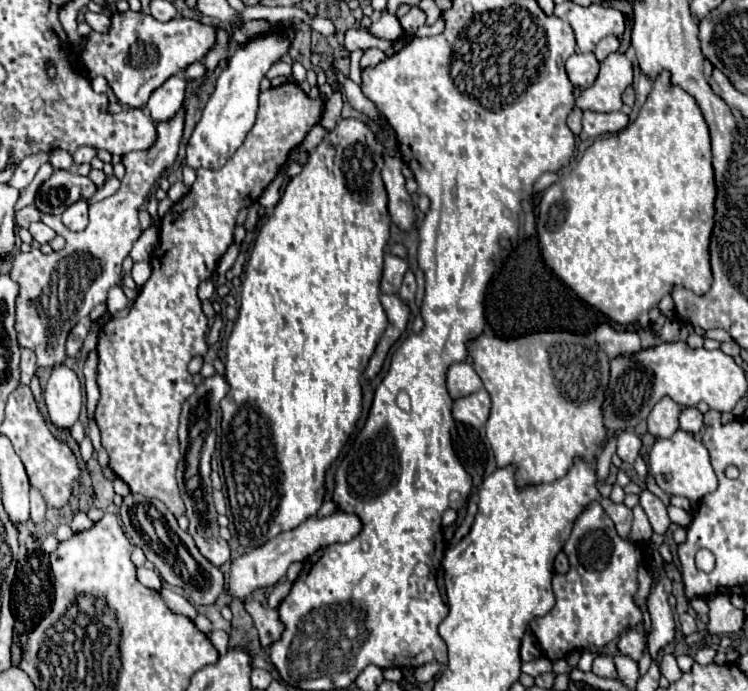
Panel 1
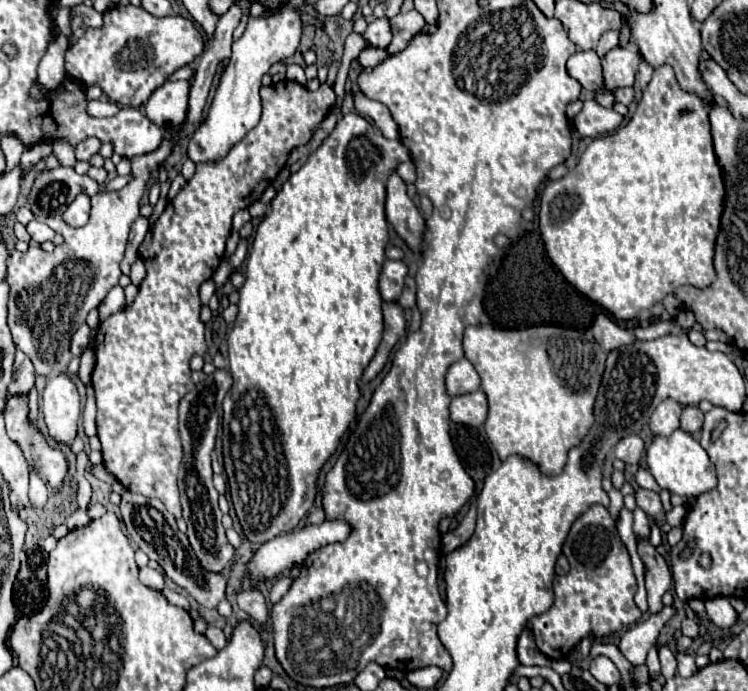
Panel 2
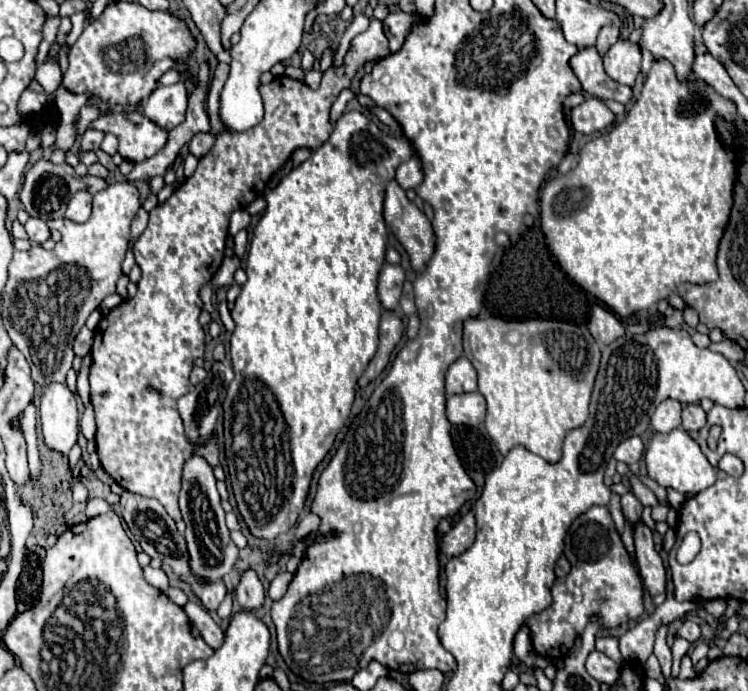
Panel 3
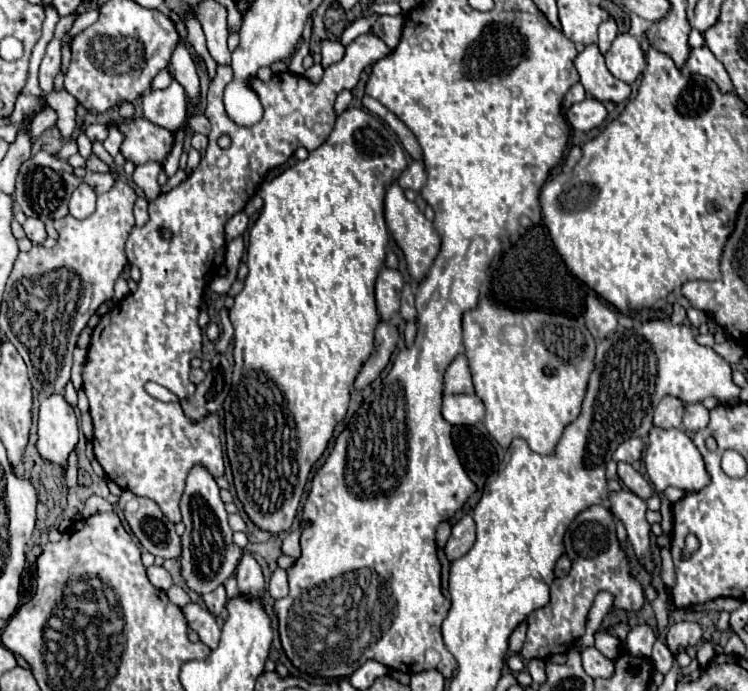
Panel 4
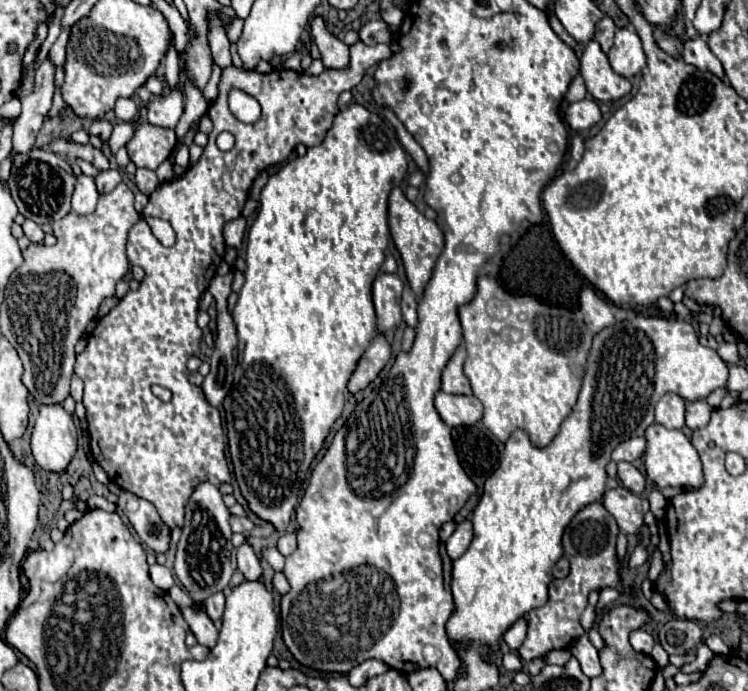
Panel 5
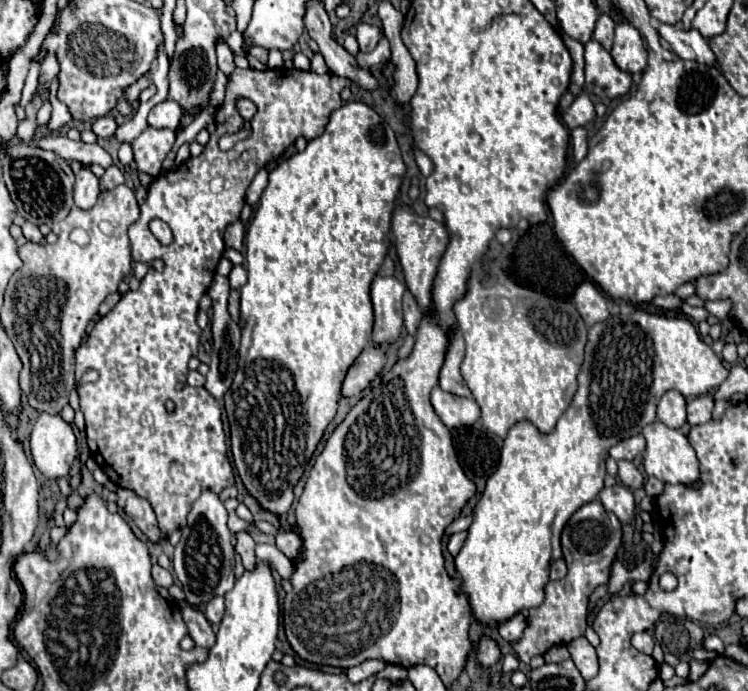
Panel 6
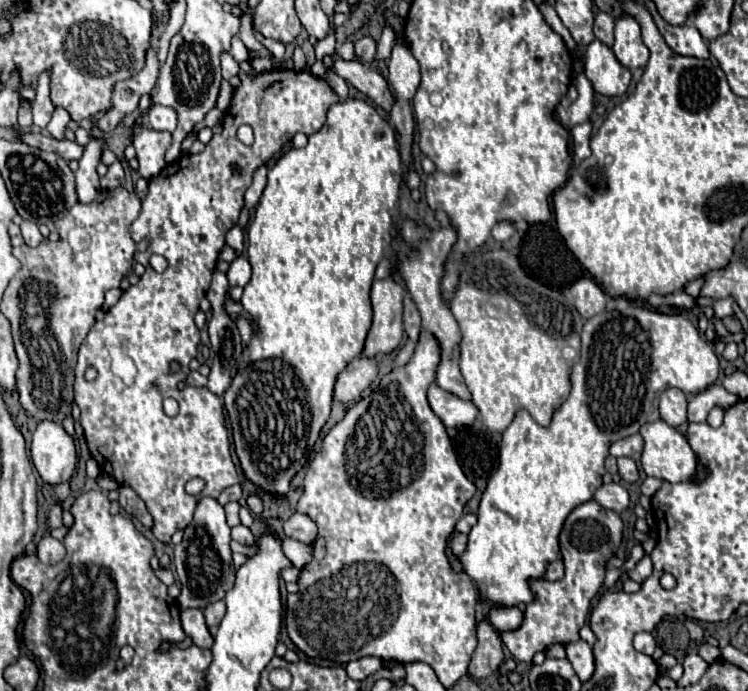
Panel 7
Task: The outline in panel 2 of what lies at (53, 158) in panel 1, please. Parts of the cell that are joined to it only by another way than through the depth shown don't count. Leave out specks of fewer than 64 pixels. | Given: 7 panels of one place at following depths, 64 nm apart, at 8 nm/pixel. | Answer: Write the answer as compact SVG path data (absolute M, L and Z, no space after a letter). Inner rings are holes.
M56 140L54 142L54 154L60 160L62 166L74 166L76 164L76 156L74 156L74 148L70 148L70 144L66 144L66 140Z

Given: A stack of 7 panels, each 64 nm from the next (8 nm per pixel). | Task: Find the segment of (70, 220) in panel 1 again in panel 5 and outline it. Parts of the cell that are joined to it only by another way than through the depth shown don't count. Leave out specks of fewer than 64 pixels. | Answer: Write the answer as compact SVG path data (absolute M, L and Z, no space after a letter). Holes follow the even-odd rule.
M80 174L76 180L76 188L72 194L72 210L76 214L90 214L96 208L98 202L98 190L96 190L96 182L94 176L86 176Z

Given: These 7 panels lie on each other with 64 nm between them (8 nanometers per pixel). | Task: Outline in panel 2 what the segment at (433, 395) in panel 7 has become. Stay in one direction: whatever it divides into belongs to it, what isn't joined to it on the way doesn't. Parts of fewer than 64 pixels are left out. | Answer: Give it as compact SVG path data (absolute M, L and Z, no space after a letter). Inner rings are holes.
M482 390L454 396L450 402L450 418L456 424L466 424L478 428L484 424L488 414L488 404L486 404L486 394Z

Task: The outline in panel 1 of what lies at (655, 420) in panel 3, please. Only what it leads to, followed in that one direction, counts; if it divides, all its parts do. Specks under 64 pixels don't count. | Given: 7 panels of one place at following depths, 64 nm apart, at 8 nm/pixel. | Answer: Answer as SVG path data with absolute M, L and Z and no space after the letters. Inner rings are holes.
M668 396L662 398L648 416L648 432L654 438L672 436L678 430L678 416L680 416L680 406Z

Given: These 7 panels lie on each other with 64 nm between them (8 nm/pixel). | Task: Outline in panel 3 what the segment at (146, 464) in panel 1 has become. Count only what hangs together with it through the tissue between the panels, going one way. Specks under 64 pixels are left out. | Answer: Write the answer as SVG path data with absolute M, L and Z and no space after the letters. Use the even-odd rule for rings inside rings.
M372 20L370 28L364 34L358 34L348 54L344 56L340 66L330 66L324 76L318 90L312 90L300 80L278 76L270 84L260 84L260 96L264 100L264 118L258 126L242 132L232 134L220 120L220 94L222 84L226 82L226 76L230 72L228 64L218 64L214 70L214 78L208 88L206 98L206 112L212 124L212 134L216 136L216 142L212 150L200 158L196 172L162 204L150 210L150 222L146 230L138 236L138 240L132 244L132 254L136 258L136 264L142 268L142 278L138 282L138 294L130 300L124 300L120 306L110 310L94 330L94 344L90 350L92 366L90 366L90 400L96 414L96 452L102 462L102 468L128 492L140 494L140 496L152 496L156 498L166 512L178 522L180 510L178 510L178 492L182 484L182 468L186 460L198 452L206 456L210 466L220 466L218 458L218 440L216 434L208 436L206 444L194 444L186 440L184 424L176 408L176 400L184 396L190 390L190 370L192 370L192 356L204 354L204 330L198 322L198 316L202 312L200 304L200 288L212 280L214 270L220 268L224 260L224 248L226 248L226 236L228 236L228 222L230 214L234 210L246 208L258 194L264 192L264 184L268 178L282 168L282 164L290 158L292 150L296 148L308 148L314 150L322 146L330 132L330 106L340 94L340 90L350 88L352 78L356 70L368 62L376 62L378 58L388 56L388 40L382 30L380 20ZM148 386L154 388L154 392L148 392Z

